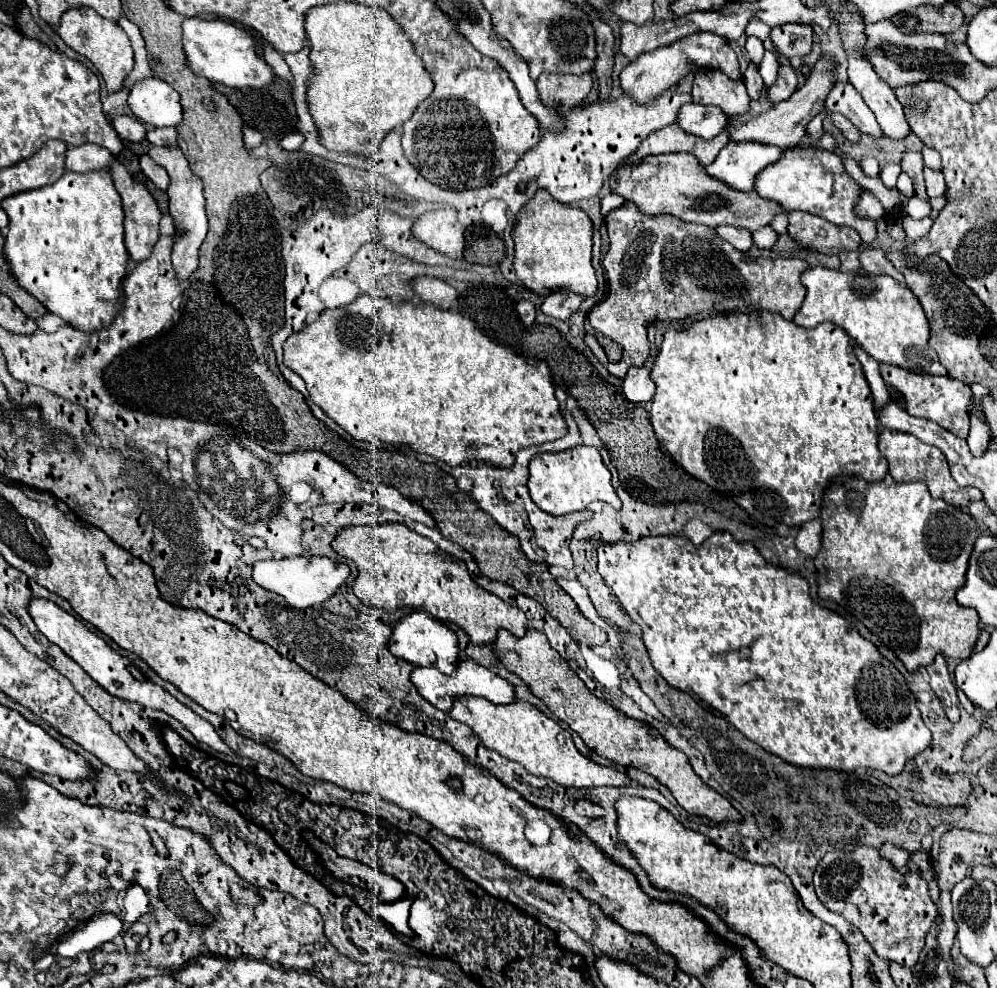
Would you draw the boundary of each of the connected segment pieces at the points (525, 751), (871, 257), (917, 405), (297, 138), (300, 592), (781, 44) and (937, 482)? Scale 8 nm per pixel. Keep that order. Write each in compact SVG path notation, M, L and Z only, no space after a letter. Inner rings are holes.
M461 698L461 702L453 704L449 712L455 720L467 724L481 742L489 748L499 752L501 756L519 762L525 770L533 776L545 776L555 780L561 786L575 786L575 788L597 788L597 786L629 786L631 778L613 768L599 766L583 756L569 732L565 732L555 720L547 718L529 702L513 702L507 706L485 702L485 698ZM557 736L565 736L565 744L561 746Z
M876 248L861 250L859 260L861 260L861 266L863 266L867 272L875 272L875 274L889 274L889 276L897 278L901 284L905 284L905 280L903 280L901 274L893 268L893 264L887 262L883 250Z
M881 364L879 368L881 368L883 380L903 394L905 410L909 414L919 416L919 418L927 418L931 422L937 422L945 430L951 430L953 434L957 434L961 438L967 438L967 434L969 434L969 412L967 412L967 406L969 406L971 396L973 396L969 386L965 386L963 382L945 378L945 376L915 374L915 372L909 372L905 368L899 368L899 366L893 366L893 364Z
M293 132L293 134L287 134L287 136L281 140L281 146L287 148L287 150L299 150L303 142L305 142L305 136L303 136L301 132Z
M323 556L263 560L253 566L253 580L265 590L281 594L287 600L287 604L295 608L309 608L309 606L323 604L327 598L331 598L337 592L337 588L347 580L347 576L349 576L347 564L339 564Z
M783 24L771 30L775 48L787 58L807 56L807 44L813 40L813 28L809 24Z
M881 430L879 432L879 450L881 454L887 458L889 462L889 472L893 476L895 482L915 482L921 480L929 486L929 492L933 498L945 498L949 504L959 506L959 508L967 508L969 500L979 500L981 492L973 486L957 486L957 482L953 480L951 472L949 472L949 464L945 454L937 448L937 446L929 446L923 444L921 440L917 440L911 434L905 432L889 432L889 430Z

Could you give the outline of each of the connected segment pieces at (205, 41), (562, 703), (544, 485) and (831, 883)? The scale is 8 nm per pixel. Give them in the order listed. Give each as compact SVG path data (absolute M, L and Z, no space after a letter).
M187 18L183 22L181 42L189 70L193 70L193 74L197 76L207 78L211 84L225 84L229 88L267 90L275 82L275 70L265 62L261 54L257 54L257 40L233 22L221 18Z
M501 630L497 634L497 640L493 642L493 650L511 672L515 672L519 678L523 678L529 684L531 692L539 696L559 720L565 720L583 738L589 750L613 760L615 764L635 766L655 776L661 784L665 784L671 790L675 800L689 814L707 816L715 822L729 822L729 820L741 822L743 820L741 814L731 806L727 798L723 798L713 788L709 788L693 772L687 756L681 754L677 748L673 748L651 724L633 720L625 716L621 710L593 696L589 688L583 684L583 680L569 668L569 664L549 646L549 640L543 632L527 630L523 638L517 638L511 632Z
M583 444L563 452L541 452L533 456L529 464L529 494L541 510L553 516L583 510L593 500L603 500L613 508L621 508L621 500L611 484L611 472L603 464L599 450Z
M859 846L853 852L827 852L815 868L813 882L823 906L855 924L877 956L907 968L917 964L925 936L939 916L919 868L897 870L879 854L879 850Z

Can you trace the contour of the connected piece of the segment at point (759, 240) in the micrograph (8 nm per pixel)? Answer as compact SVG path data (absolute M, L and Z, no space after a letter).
M765 226L759 232L752 232L752 238L759 248L771 250L775 246L775 242L777 242L777 232L770 226Z

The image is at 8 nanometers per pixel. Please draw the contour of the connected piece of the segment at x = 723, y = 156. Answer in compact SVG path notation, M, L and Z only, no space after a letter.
M729 142L705 170L731 188L749 192L755 188L761 170L781 160L787 150L789 148L765 146L761 142Z

